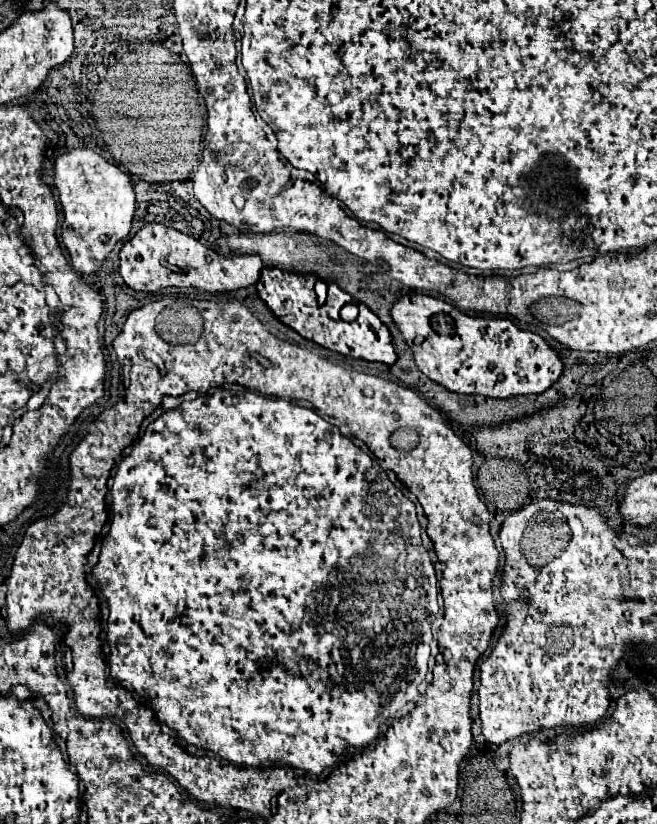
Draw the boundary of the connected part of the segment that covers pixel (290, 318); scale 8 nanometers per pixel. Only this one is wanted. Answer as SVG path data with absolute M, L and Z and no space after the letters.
M265 268L257 282L257 292L259 292L259 298L267 304L267 308L277 316L277 320L293 328L303 338L309 338L317 342L319 346L333 352L341 352L345 356L359 356L361 352L361 360L395 364L397 354L393 350L391 334L387 326L379 318L365 318L365 314L373 314L373 312L369 312L369 308L365 308L363 304L359 304L359 318L355 322L343 322L339 318L339 310L345 304L355 302L355 300L347 292L343 292L335 282L331 282L327 300L323 306L319 306L317 294L313 290L315 282L317 282L317 276L313 274L293 274L279 268Z

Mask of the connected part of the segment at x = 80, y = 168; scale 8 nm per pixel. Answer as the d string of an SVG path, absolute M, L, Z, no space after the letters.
M77 148L71 150L55 160L55 186L59 188L59 200L65 212L65 222L63 222L63 244L69 250L71 264L79 274L91 274L97 272L103 264L103 260L109 256L109 252L115 248L117 240L123 240L133 222L135 214L135 190L131 184L129 174L119 170L115 164L107 162L103 156L89 148Z

